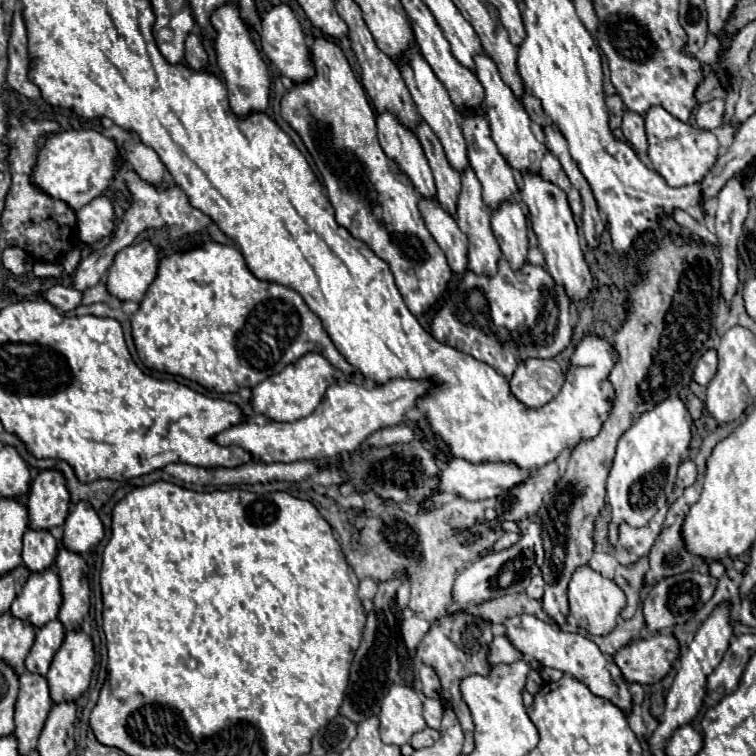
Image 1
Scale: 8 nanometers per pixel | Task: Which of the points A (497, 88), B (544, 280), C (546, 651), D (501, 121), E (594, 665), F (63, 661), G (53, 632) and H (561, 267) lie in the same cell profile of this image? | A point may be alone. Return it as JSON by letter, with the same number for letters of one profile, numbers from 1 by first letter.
{"A":1,"B":2,"C":3,"D":1,"E":3,"F":4,"G":5,"H":6}

